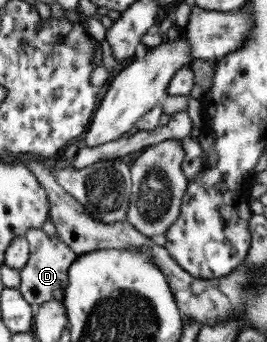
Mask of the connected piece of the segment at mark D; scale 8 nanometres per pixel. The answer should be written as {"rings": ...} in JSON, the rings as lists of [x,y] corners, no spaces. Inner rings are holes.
{"rings":[[[44,229],[28,230],[26,232],[31,251],[29,262],[21,269],[22,281],[19,289],[22,295],[35,308],[43,303],[58,300],[65,301],[66,290],[69,286],[70,266],[79,258],[79,253],[73,250],[56,234],[48,235]]]}

